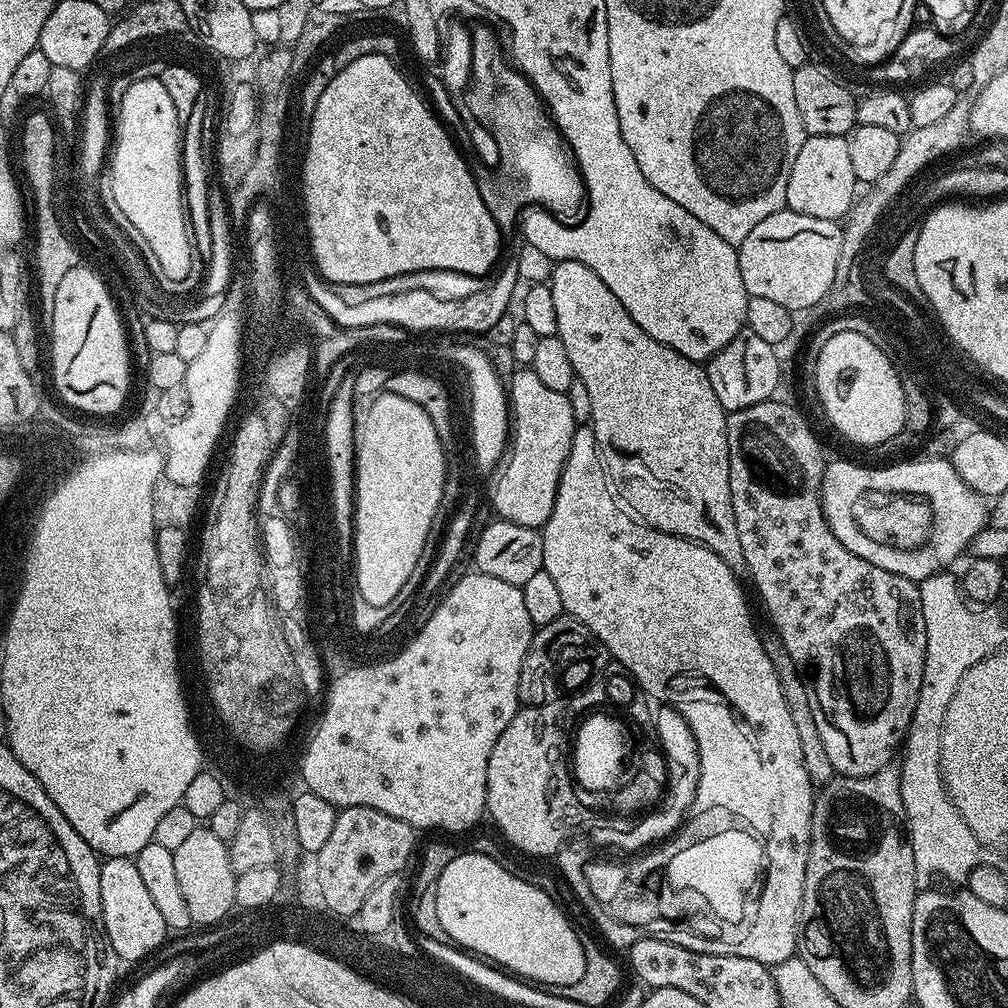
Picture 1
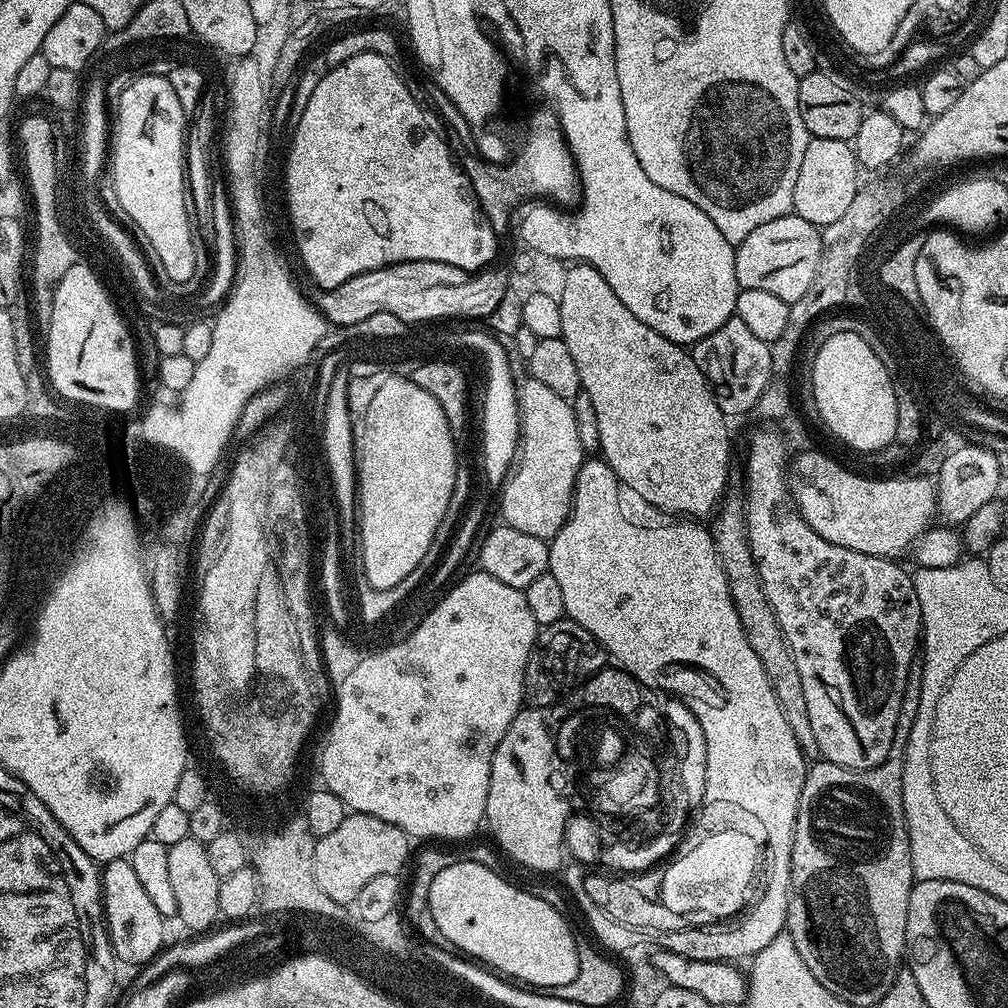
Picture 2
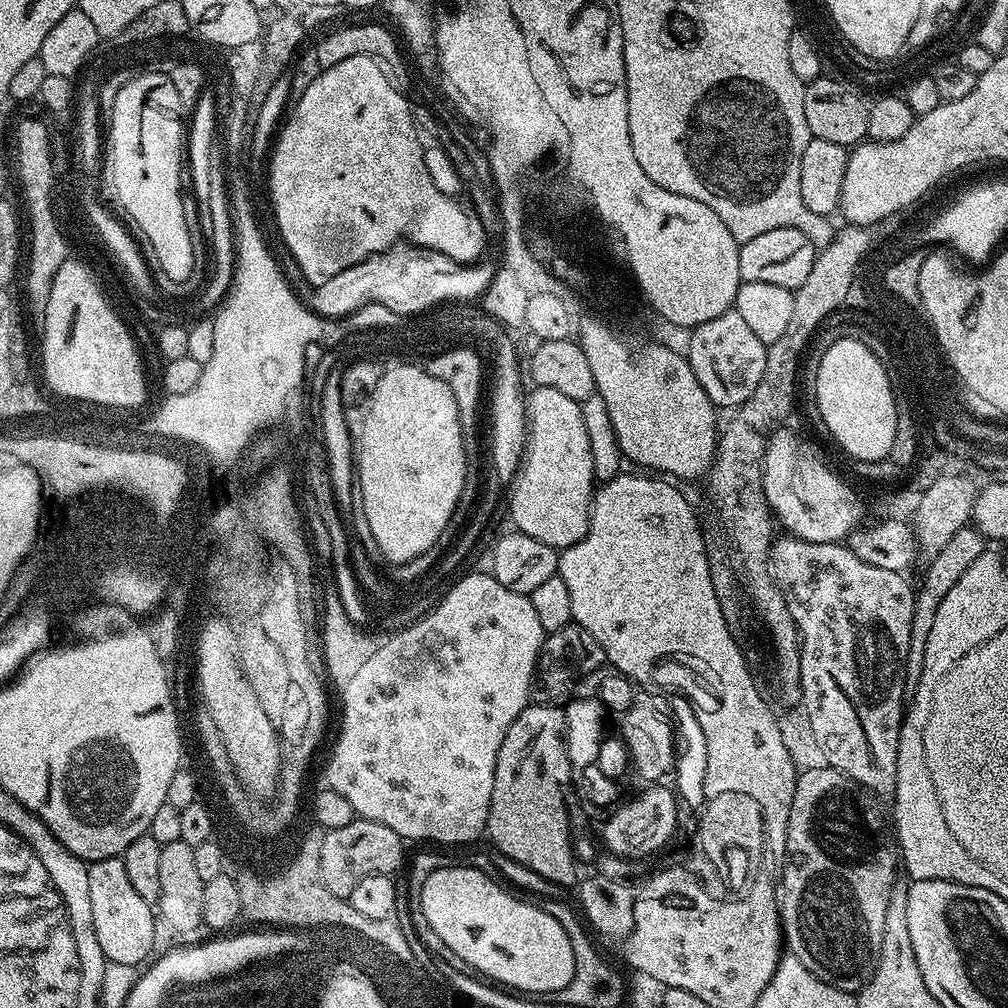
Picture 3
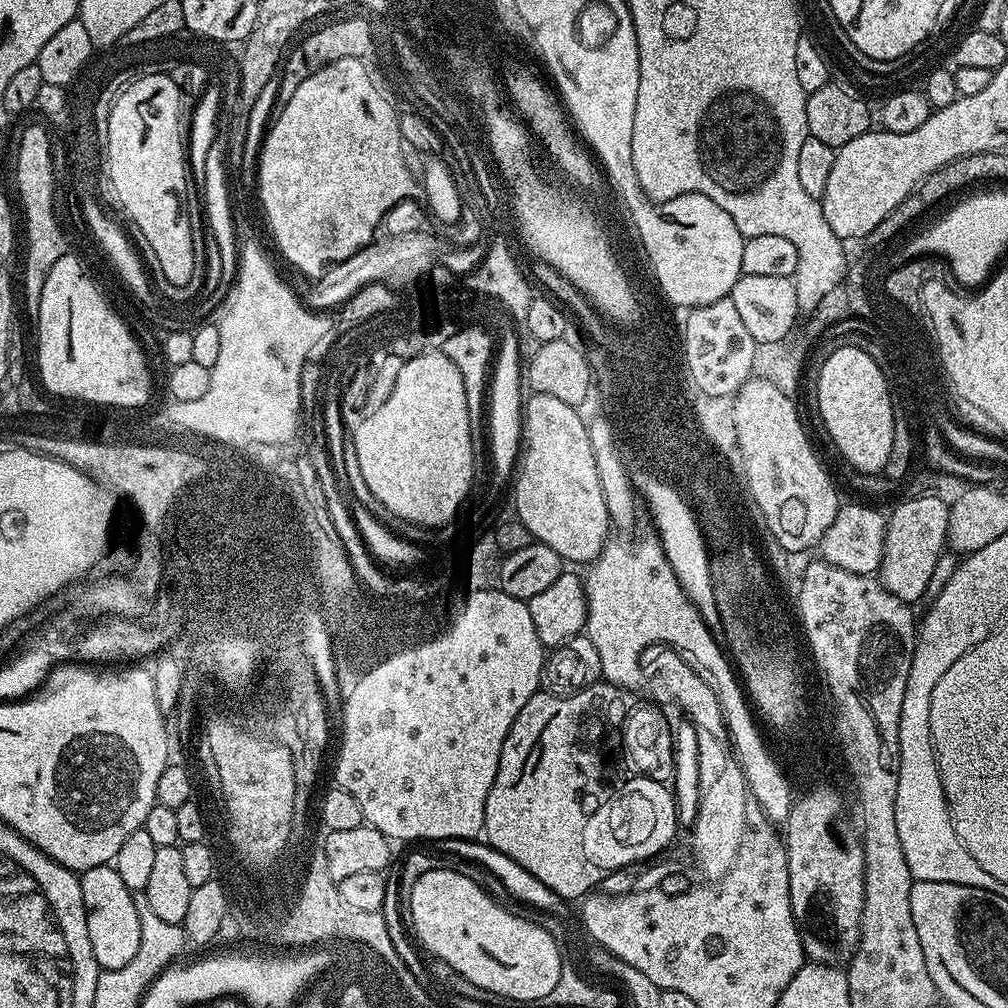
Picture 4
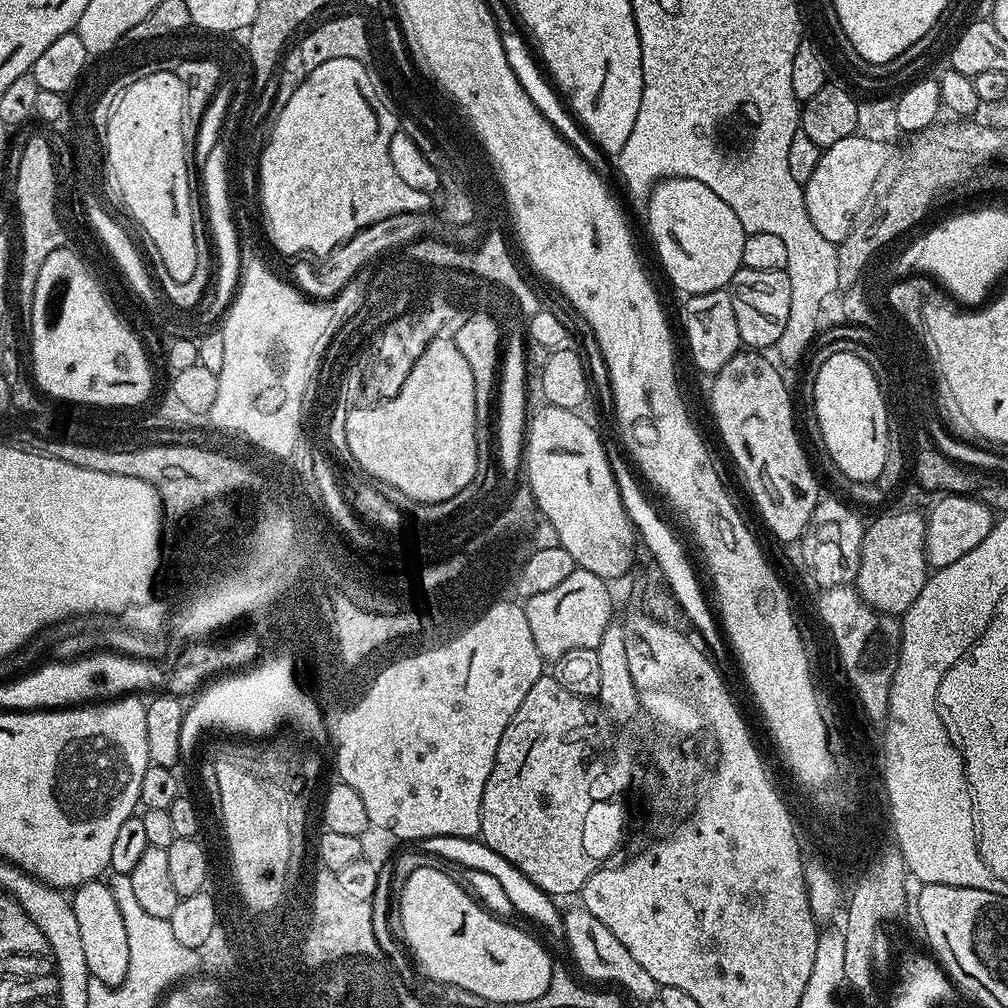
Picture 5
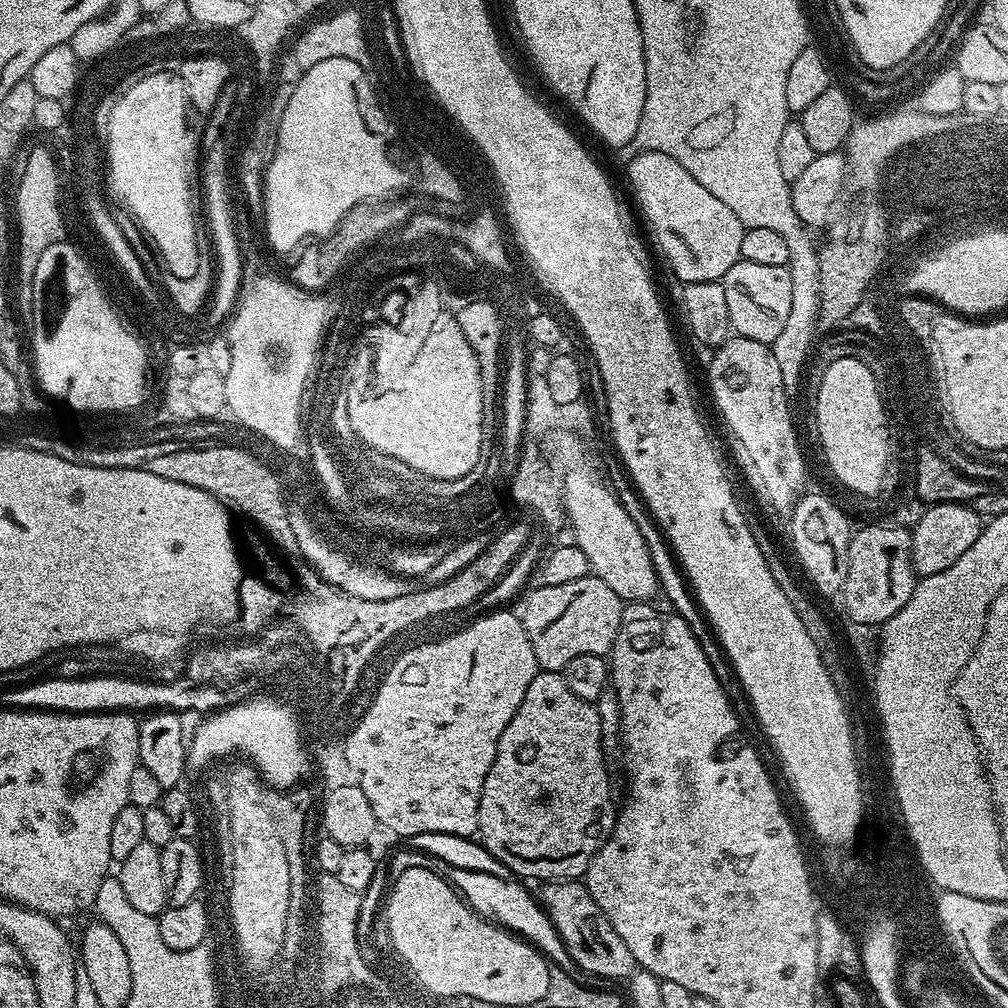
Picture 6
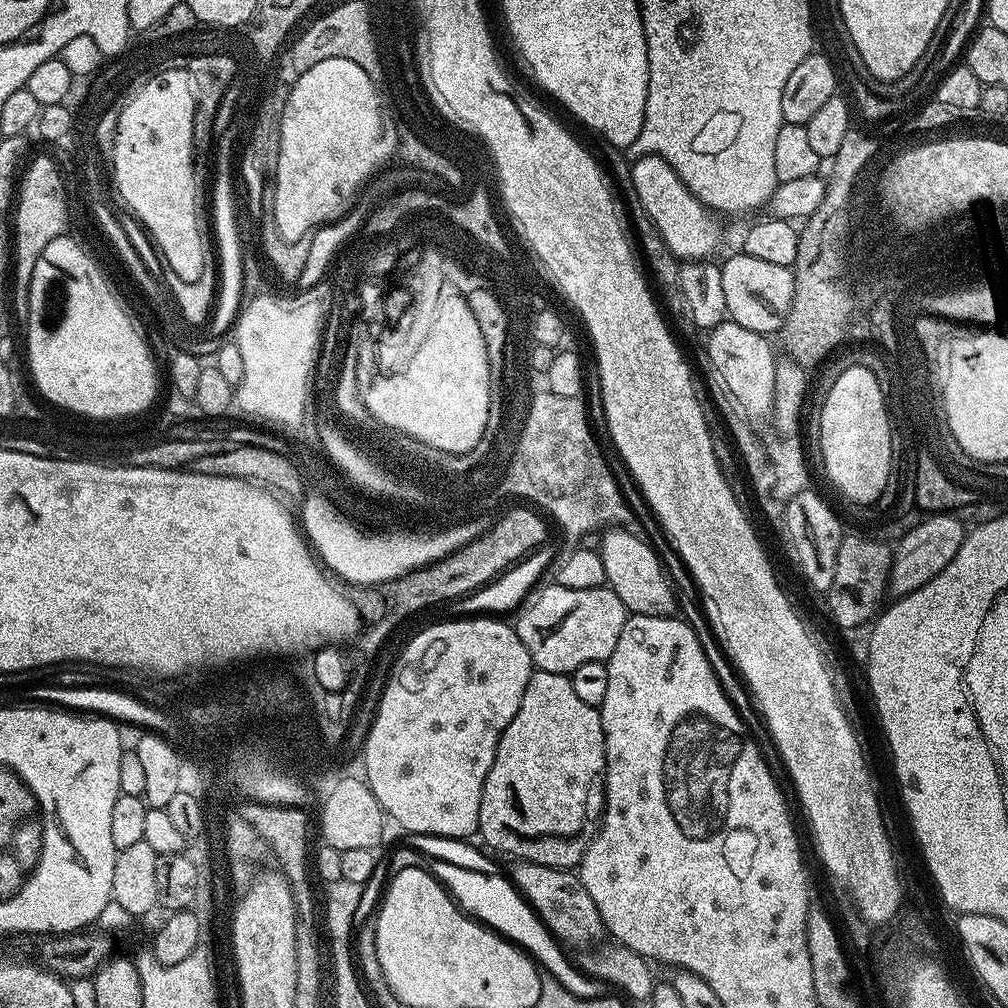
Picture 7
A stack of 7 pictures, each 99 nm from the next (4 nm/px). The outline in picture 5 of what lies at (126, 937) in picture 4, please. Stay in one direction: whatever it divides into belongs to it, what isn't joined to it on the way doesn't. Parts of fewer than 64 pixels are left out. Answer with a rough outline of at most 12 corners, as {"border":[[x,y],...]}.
{"border":[[103,879],[71,893],[89,977],[126,978],[126,922]]}

